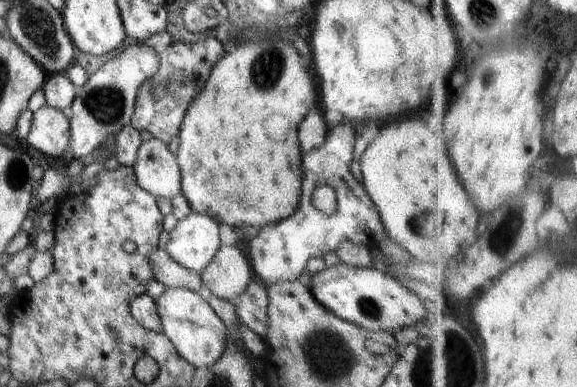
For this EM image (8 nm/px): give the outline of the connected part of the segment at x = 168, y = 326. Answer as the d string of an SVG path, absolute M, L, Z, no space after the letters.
M166 288L163 295L157 299L156 307L162 324L162 333L171 341L183 360L195 370L212 367L223 356L228 345L227 327L199 293Z

